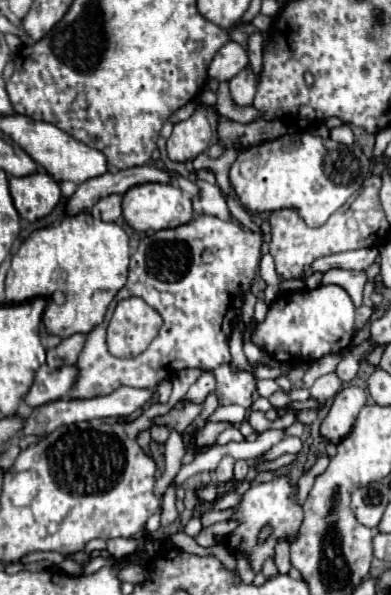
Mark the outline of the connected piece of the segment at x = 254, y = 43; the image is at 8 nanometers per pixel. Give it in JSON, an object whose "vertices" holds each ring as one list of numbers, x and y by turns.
{"vertices":[[254,32,250,38,248,38,248,46,246,46,246,52,248,52,248,58,250,62,254,62,254,74,258,76,260,70,262,70,262,50,264,50,264,36,262,32]]}

